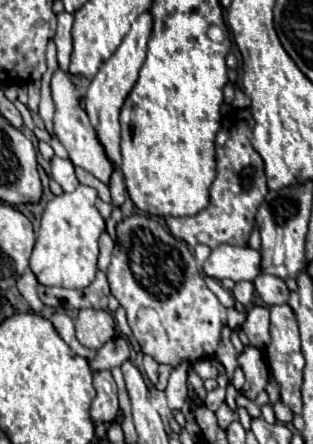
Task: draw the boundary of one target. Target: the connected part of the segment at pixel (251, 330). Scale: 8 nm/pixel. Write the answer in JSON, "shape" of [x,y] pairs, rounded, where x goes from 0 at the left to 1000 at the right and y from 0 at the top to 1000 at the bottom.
{"shape":[[[808,691],[776,727],[776,750],[796,759],[802,777],[821,786],[847,786],[866,768],[859,755],[859,696],[853,691]]]}

